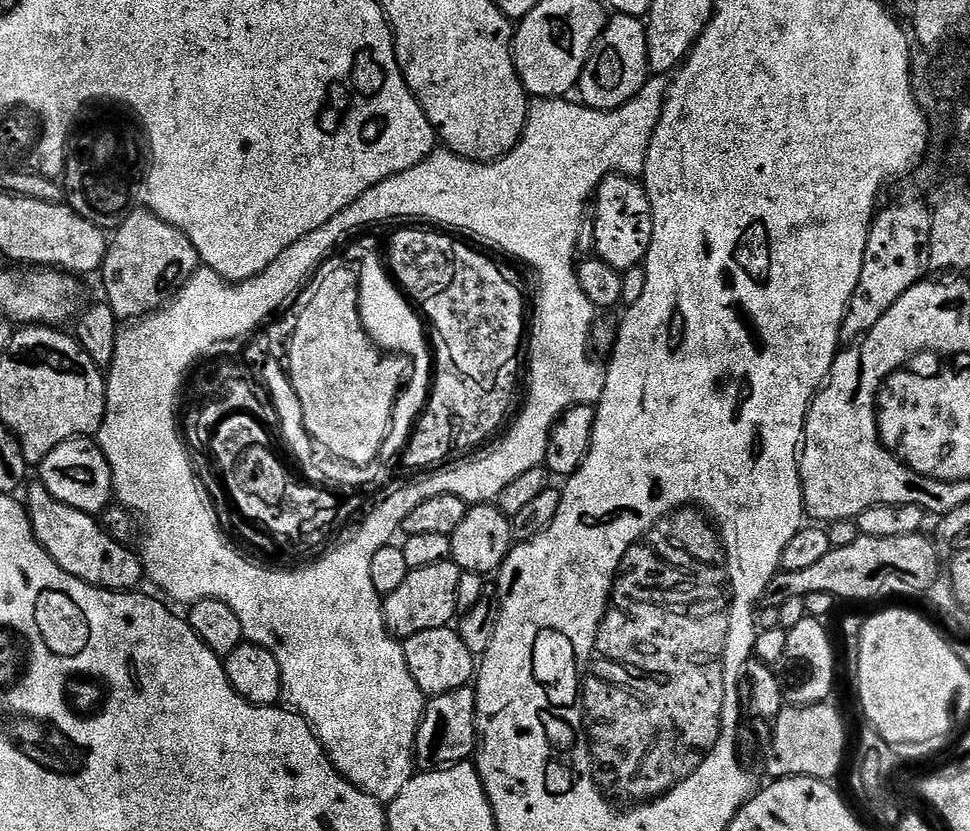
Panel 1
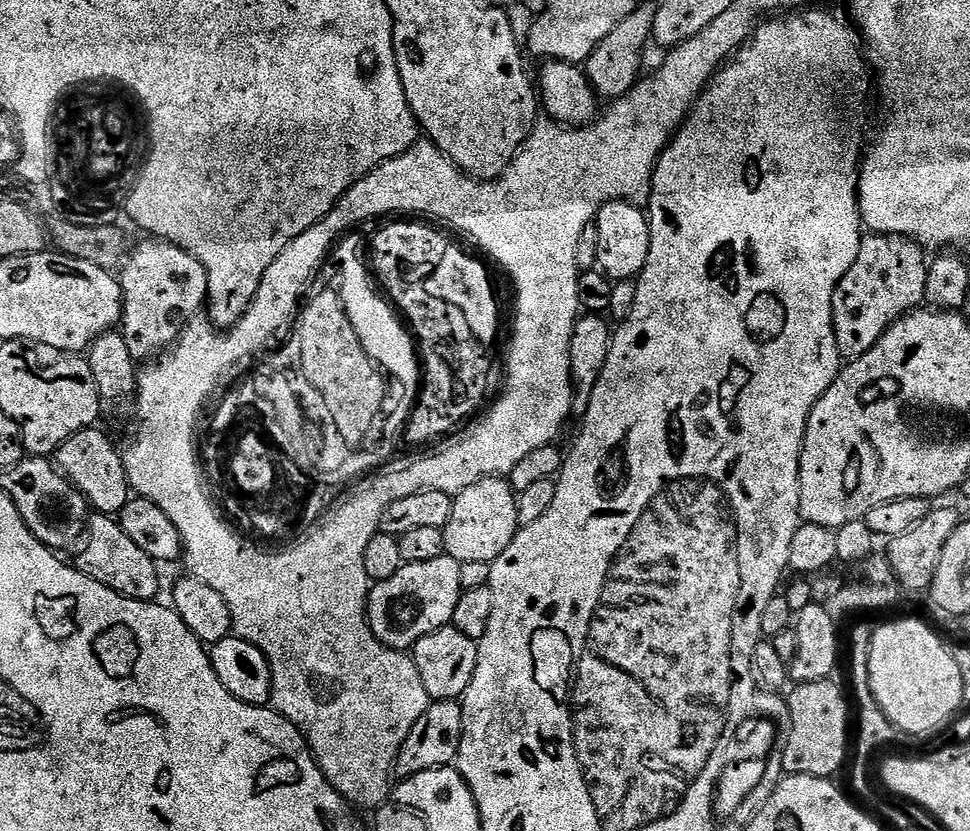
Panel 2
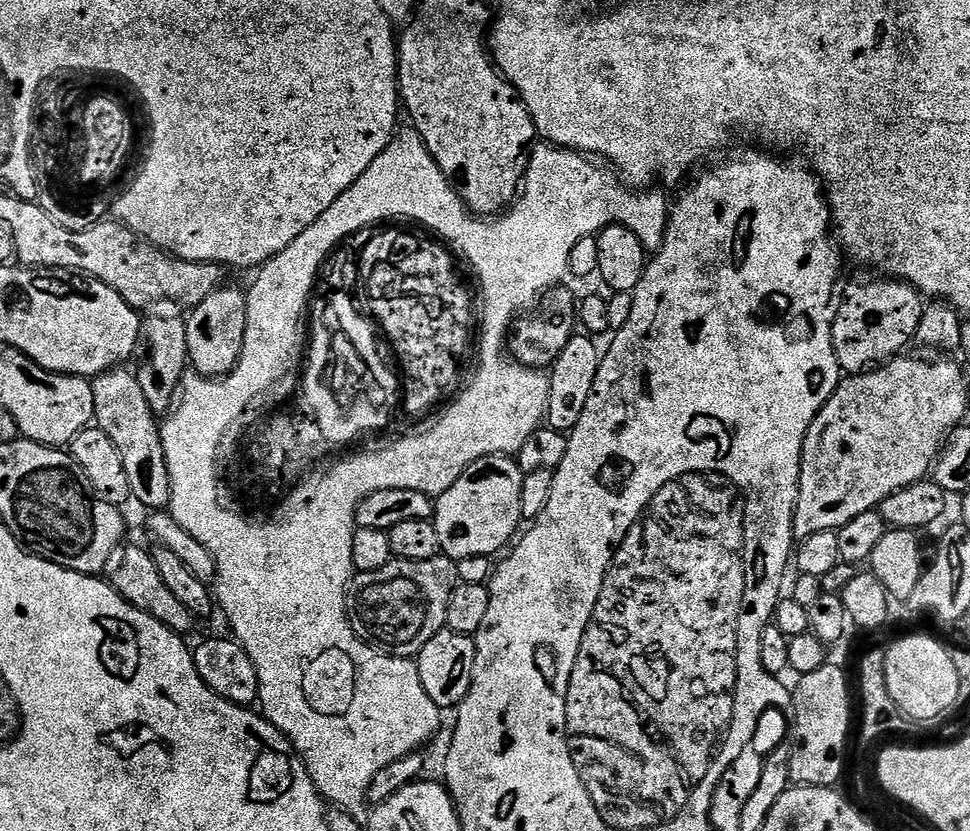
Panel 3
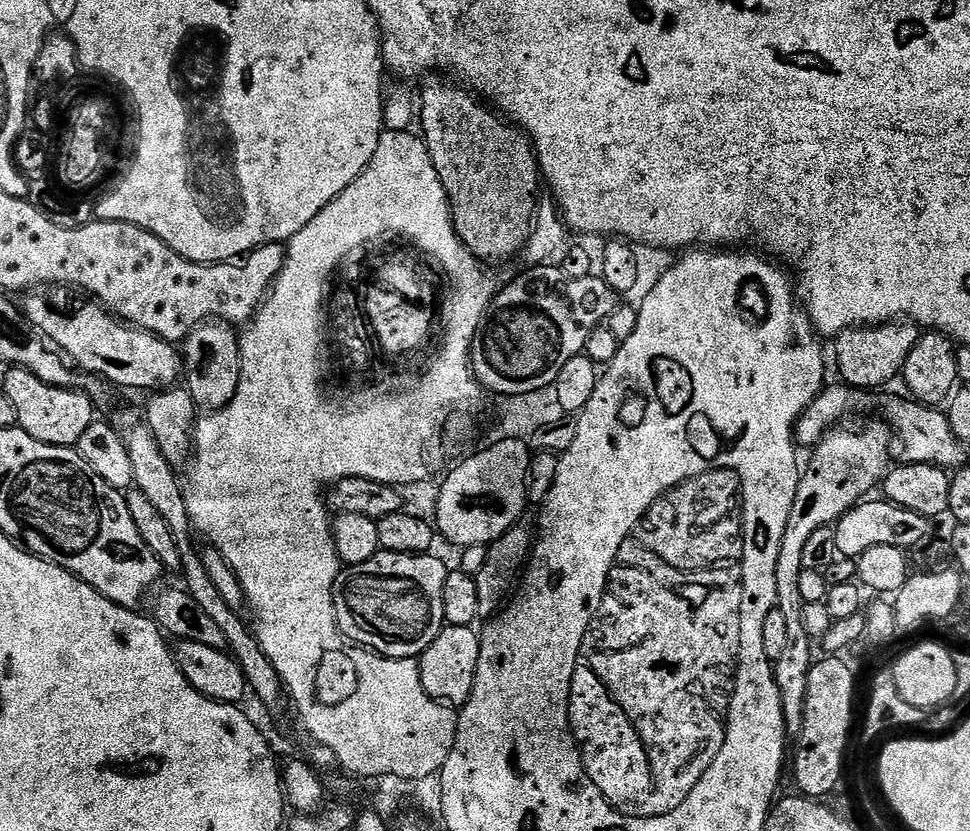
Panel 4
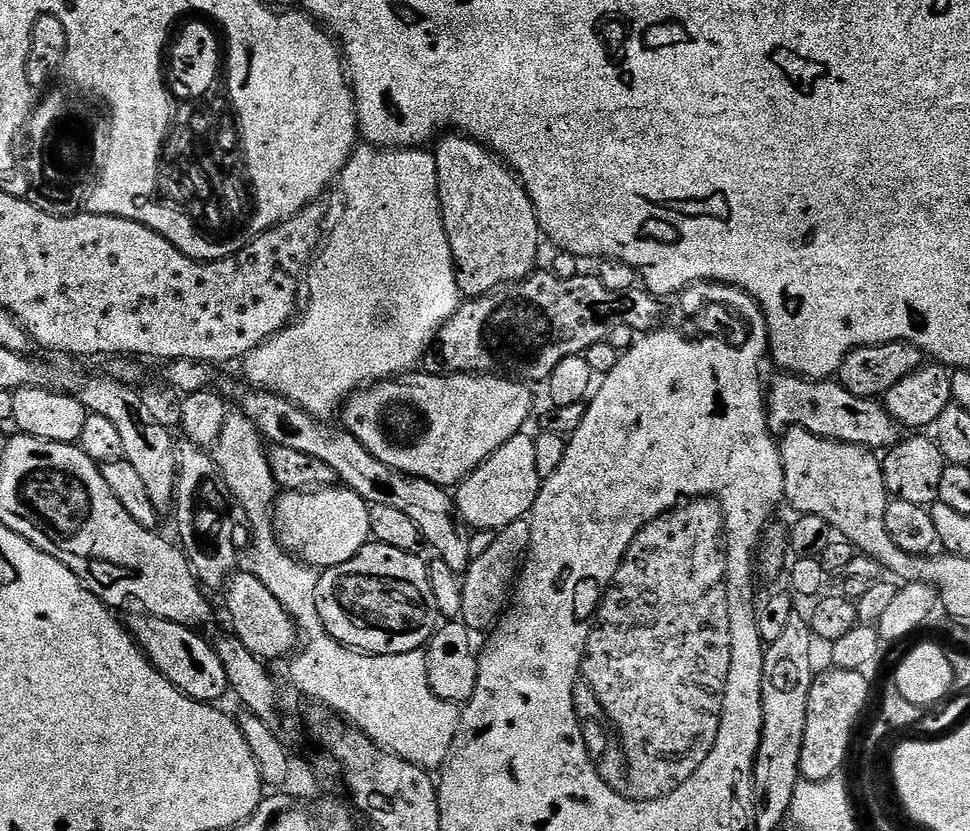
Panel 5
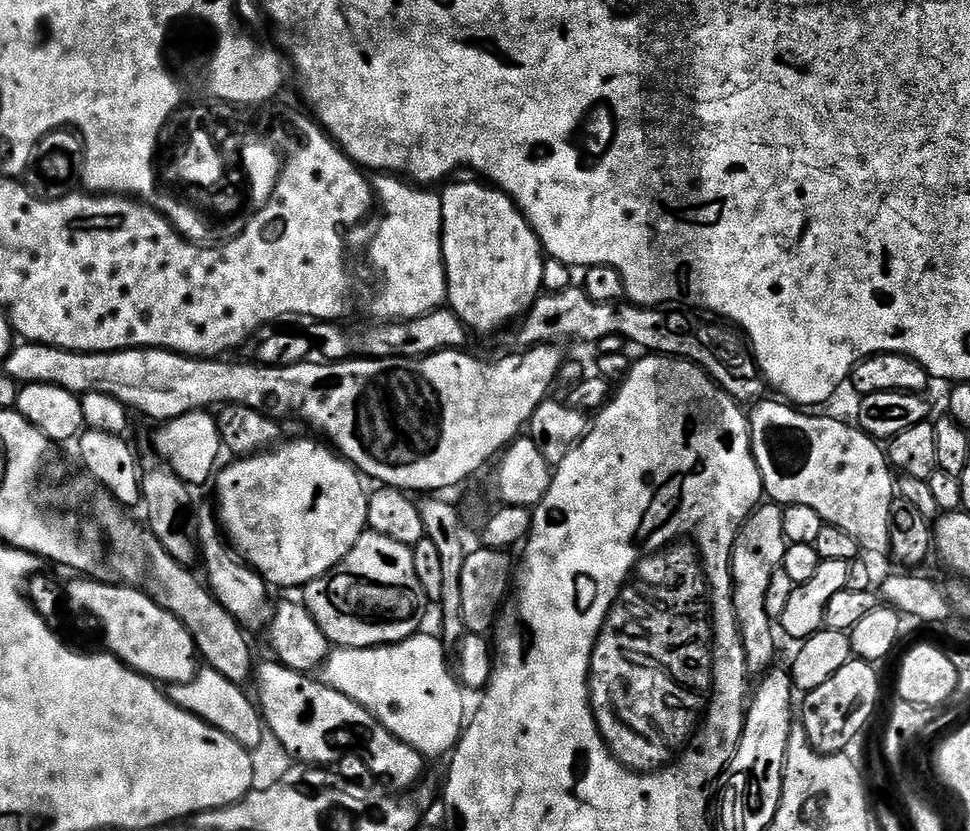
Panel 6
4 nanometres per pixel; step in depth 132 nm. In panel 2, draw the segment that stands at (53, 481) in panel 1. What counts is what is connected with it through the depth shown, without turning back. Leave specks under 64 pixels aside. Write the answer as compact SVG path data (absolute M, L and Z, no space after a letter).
M93 426L71 436L54 454L54 463L64 477L88 499L89 505L97 513L115 517L128 504L130 489L128 487L128 475L124 469L124 457L119 447L112 445L112 440L104 432L99 432L99 427Z

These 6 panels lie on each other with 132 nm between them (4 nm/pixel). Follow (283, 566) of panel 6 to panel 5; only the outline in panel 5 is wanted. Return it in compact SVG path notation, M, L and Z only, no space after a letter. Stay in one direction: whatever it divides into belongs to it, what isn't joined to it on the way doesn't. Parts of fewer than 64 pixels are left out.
M329 486L319 490L305 490L302 492L281 491L274 501L274 523L276 535L281 544L289 549L293 556L304 561L305 564L317 569L333 568L342 562L350 562L354 554L363 550L369 543L370 530L369 505L358 494L343 486Z

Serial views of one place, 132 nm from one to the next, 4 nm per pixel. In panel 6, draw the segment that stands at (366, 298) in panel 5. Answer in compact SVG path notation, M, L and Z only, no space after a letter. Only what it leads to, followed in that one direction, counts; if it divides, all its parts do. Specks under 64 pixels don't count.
M380 174L374 180L374 196L378 208L384 211L384 217L368 244L368 260L380 279L380 289L372 300L372 312L377 321L413 320L434 312L445 303L448 295L448 275L444 273L444 255L442 254L442 202L440 192L417 186L407 179L392 174Z

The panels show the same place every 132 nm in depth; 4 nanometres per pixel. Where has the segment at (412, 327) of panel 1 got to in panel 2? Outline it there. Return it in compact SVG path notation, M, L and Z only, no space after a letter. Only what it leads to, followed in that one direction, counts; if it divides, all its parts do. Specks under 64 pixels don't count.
M351 236L345 237L332 252L332 265L336 270L340 270L341 286L339 285L338 291L345 305L347 316L355 330L358 331L360 344L362 344L362 348L364 348L364 352L366 352L367 356L389 377L391 377L391 375L394 376L395 380L393 381L399 385L407 395L415 395L421 385L422 371L413 335L397 314L395 307L379 292L365 257L363 260L359 255L359 242L350 237Z

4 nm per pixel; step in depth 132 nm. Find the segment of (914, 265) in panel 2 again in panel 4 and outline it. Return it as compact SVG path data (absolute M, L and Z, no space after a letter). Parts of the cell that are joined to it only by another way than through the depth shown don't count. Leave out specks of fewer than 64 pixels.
M893 322L862 328L851 328L834 337L836 344L836 368L840 371L839 379L849 388L861 390L880 390L883 384L899 377L904 371L906 358L918 342L922 332L911 322Z

